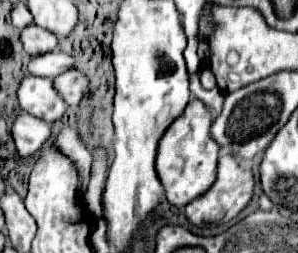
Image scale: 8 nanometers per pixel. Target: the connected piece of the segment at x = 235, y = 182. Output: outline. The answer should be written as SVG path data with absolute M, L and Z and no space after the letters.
M222 153L218 159L218 171L216 171L216 181L210 187L210 191L206 191L206 195L192 199L184 211L188 215L188 219L194 225L202 225L202 223L218 223L218 221L230 221L232 217L236 217L250 201L252 197L252 189L254 189L254 175L248 169L242 169L238 165L238 161L234 159L234 155L230 153Z

